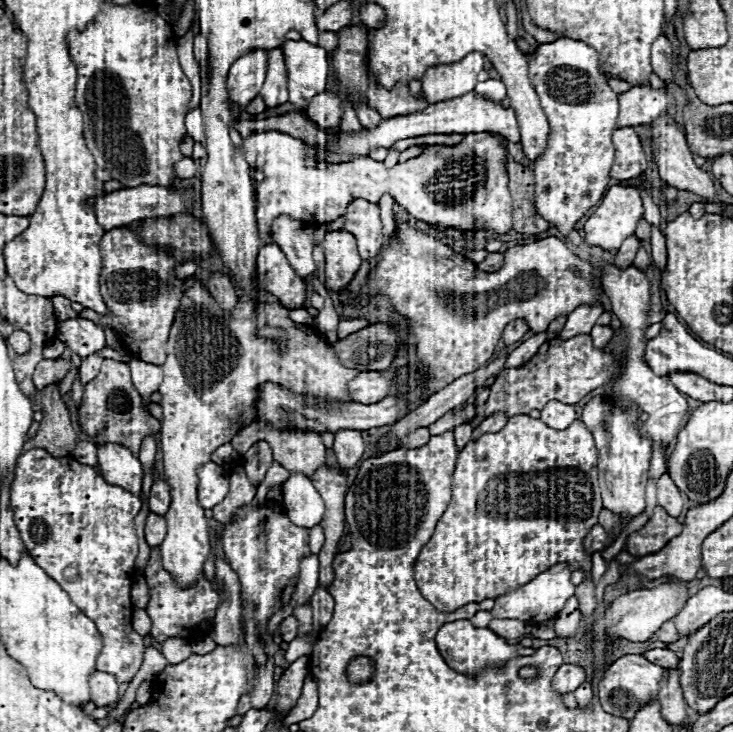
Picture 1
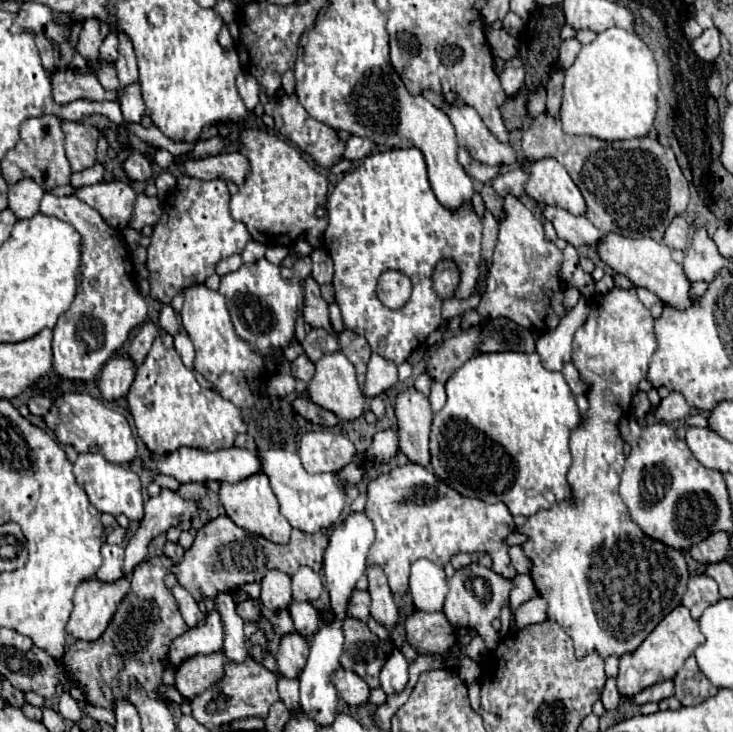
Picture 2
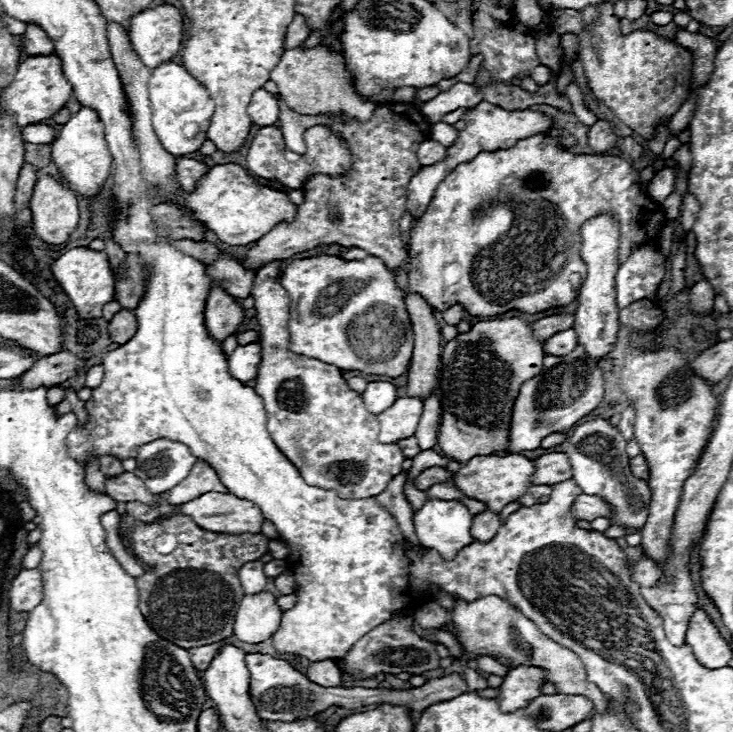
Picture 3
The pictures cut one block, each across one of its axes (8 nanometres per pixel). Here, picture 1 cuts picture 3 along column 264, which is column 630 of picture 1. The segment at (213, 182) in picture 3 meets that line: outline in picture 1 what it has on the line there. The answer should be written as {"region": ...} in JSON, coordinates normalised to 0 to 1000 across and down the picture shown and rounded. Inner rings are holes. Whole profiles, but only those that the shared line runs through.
{"region":[[[835,254],[816,287],[797,309],[802,336],[821,342],[843,342],[849,328],[868,314],[868,303],[879,295],[876,270],[862,254]]]}

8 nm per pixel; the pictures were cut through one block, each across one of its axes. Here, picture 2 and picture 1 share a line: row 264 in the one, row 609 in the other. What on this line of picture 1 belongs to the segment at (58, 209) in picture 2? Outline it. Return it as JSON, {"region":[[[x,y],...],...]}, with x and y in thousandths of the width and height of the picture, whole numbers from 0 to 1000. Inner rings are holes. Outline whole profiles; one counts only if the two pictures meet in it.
{"region":[[[44,612],[25,626],[14,689],[35,751],[49,770],[131,850],[139,869],[131,913],[153,921],[161,934],[177,932],[196,899],[194,869],[180,861],[177,822],[183,765],[188,760],[183,705],[191,699],[191,680],[142,658],[126,637],[109,634],[98,623],[74,626],[57,612]]]}

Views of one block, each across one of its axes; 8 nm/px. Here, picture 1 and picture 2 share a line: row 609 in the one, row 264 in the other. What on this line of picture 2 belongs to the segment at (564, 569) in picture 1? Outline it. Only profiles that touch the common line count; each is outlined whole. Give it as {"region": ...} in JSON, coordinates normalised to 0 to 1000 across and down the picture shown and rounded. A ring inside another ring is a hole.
{"region":[[[698,265],[688,270],[690,298],[682,303],[674,358],[666,374],[663,399],[649,426],[663,434],[693,434],[718,451],[756,451],[775,429],[769,418],[769,391],[764,385],[767,342],[742,322],[739,303]]]}

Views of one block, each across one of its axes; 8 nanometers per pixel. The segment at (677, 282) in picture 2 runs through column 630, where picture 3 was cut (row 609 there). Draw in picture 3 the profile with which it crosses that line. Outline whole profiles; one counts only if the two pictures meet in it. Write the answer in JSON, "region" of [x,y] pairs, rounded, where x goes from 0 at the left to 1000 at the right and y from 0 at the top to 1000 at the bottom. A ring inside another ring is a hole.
{"region":[[[371,809],[336,811],[319,844],[319,866],[338,880],[355,880],[382,858],[385,833]]]}

